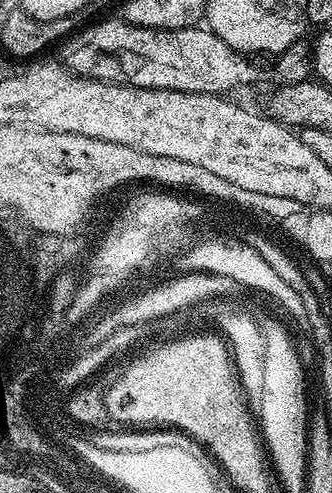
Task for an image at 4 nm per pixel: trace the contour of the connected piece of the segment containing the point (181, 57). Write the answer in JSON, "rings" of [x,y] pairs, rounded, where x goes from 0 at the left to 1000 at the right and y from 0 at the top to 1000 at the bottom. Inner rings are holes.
{"rings":[[[352,34],[277,51],[226,65],[181,93],[181,126],[217,150],[250,158],[395,176],[611,191],[678,193],[714,176],[786,164],[807,178],[834,181],[831,140],[786,140],[765,122],[666,83],[633,57],[590,51],[527,63],[467,63],[455,55],[401,53]]]}

